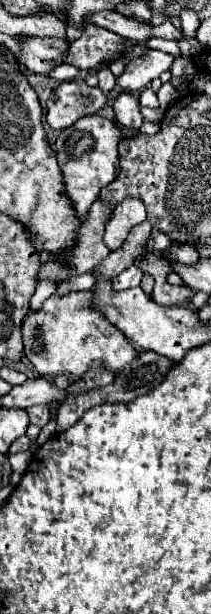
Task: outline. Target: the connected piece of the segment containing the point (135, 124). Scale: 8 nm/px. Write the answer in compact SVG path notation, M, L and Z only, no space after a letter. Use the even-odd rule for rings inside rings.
M120 93L120 97L114 103L114 113L116 113L116 121L132 131L138 131L142 125L142 113L140 113L140 105L138 99L134 95L124 95Z

